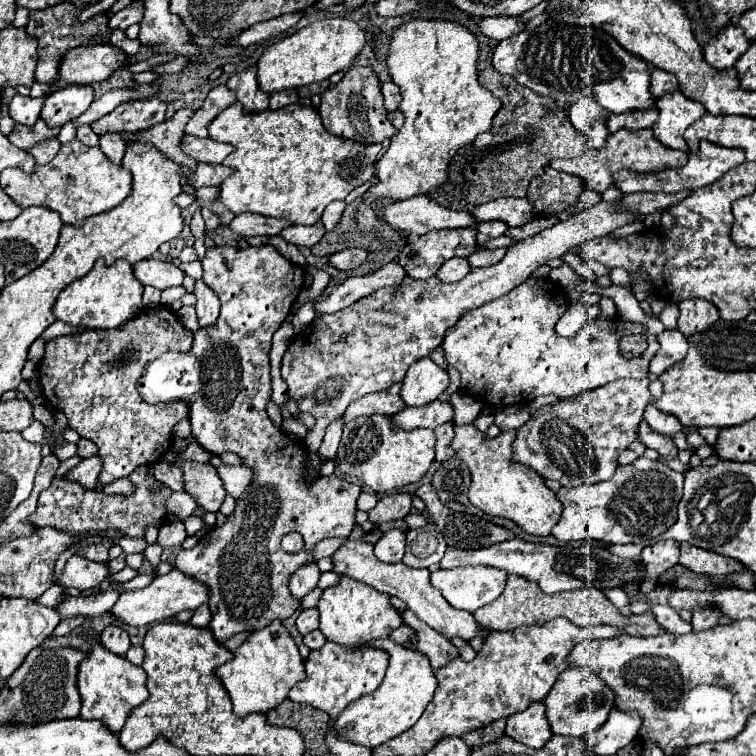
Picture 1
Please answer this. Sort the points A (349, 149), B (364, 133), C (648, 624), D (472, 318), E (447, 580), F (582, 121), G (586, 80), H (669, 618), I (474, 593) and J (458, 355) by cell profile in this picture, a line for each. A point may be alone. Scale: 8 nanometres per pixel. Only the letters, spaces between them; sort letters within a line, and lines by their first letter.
A
B
C
D J
E I
F
G
H

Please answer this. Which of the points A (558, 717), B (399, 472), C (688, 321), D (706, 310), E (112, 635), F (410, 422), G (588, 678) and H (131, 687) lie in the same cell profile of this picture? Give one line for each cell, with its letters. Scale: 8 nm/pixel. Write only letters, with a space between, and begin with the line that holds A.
A G
B
C D
E
F
H

